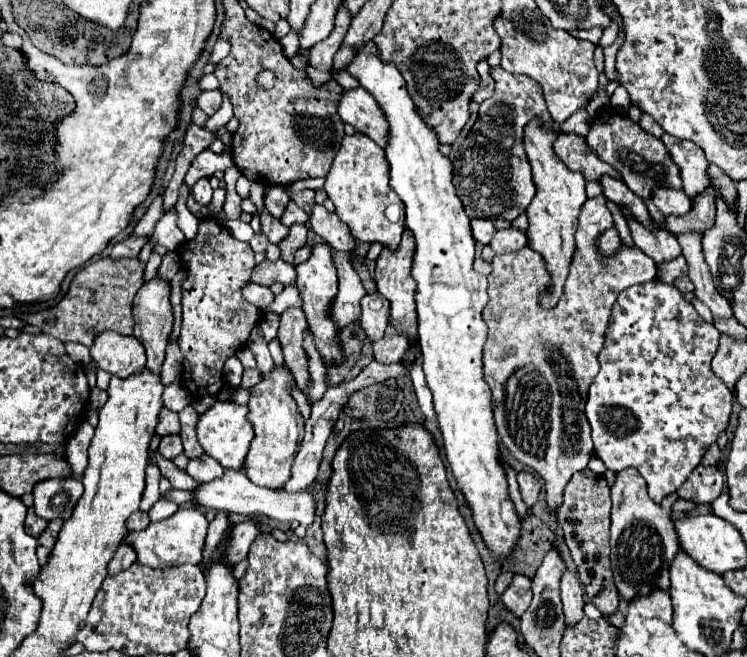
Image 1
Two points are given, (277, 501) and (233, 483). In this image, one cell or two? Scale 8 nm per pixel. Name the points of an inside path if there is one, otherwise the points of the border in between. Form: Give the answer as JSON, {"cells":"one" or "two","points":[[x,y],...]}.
{"cells":"one","points":[[255,492]]}

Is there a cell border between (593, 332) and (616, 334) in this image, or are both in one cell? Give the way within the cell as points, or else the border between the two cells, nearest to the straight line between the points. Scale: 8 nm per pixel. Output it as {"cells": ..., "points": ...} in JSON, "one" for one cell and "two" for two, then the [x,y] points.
{"cells":"two","points":[[590,387],[601,368],[598,356],[605,344],[606,330],[608,329],[613,305],[616,303],[620,292],[638,284]]}

